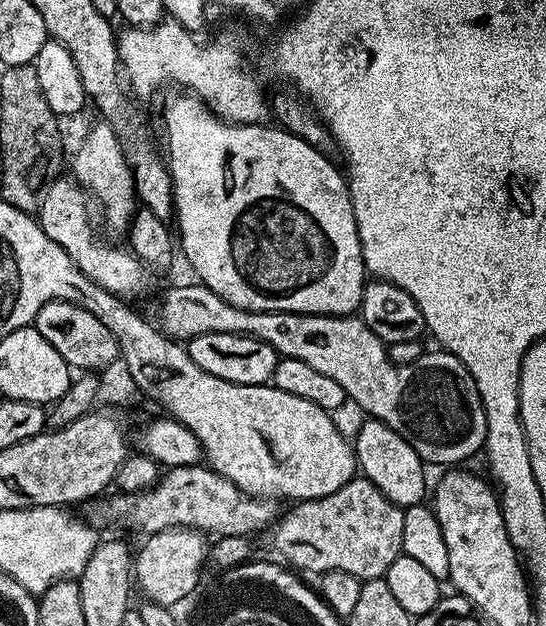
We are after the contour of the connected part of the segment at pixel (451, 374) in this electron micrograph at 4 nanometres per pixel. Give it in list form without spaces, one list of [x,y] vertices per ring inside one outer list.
[[[192,282],[169,289],[160,298],[155,316],[159,331],[172,340],[186,342],[197,334],[252,336],[273,346],[280,358],[297,358],[297,362],[313,366],[313,370],[326,374],[328,378],[334,378],[341,385],[341,390],[345,390],[348,401],[352,405],[355,403],[361,411],[367,412],[363,414],[370,419],[385,422],[385,426],[397,430],[397,434],[401,434],[401,438],[405,438],[405,442],[409,442],[428,465],[462,465],[459,464],[462,460],[469,459],[475,451],[478,453],[482,449],[487,437],[481,394],[477,390],[475,379],[457,357],[442,350],[427,350],[413,362],[394,364],[387,357],[388,345],[384,344],[381,338],[377,338],[377,334],[373,334],[373,330],[369,330],[369,326],[365,326],[365,322],[358,315],[318,316],[304,312],[254,312],[233,306],[225,302],[221,294],[213,294],[213,290],[203,284]]]

